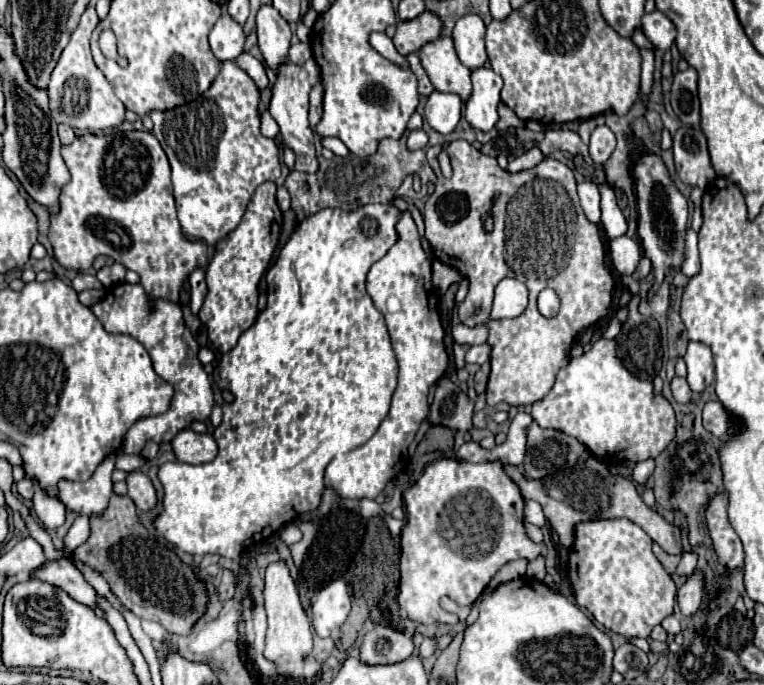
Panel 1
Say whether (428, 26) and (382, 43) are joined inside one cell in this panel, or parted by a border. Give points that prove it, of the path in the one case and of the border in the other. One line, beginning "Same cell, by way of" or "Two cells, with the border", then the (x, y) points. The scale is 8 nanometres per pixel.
Two cells, with the border (391, 36), (396, 51), (401, 56), (407, 58)

